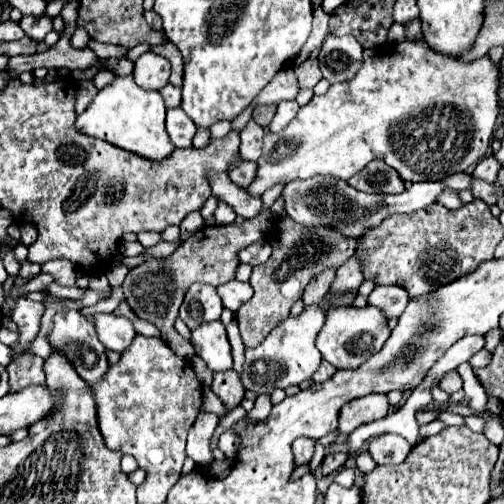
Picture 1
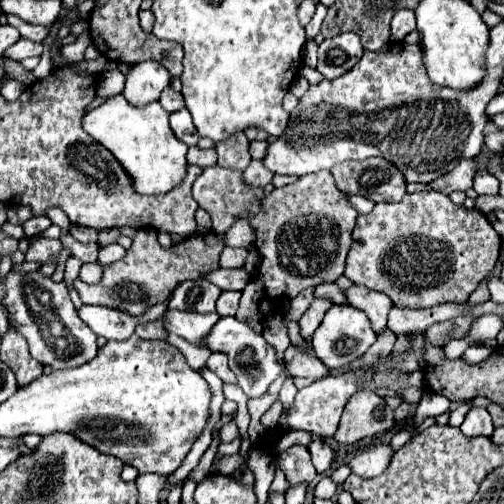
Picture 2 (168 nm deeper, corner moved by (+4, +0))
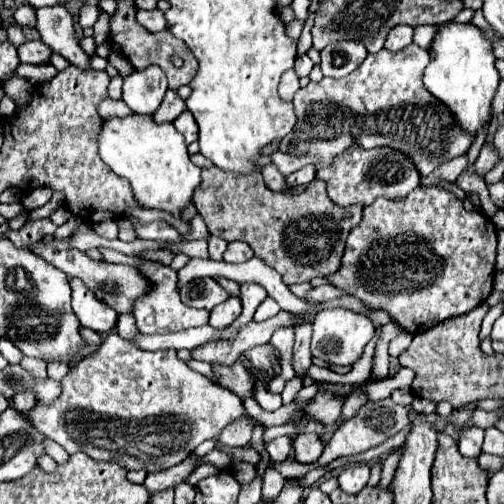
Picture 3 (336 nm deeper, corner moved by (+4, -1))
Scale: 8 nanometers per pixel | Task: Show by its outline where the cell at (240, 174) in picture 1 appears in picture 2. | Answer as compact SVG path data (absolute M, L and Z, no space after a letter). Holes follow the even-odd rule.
M252 160L250 166L242 172L244 176L244 182L250 186L250 188L264 188L270 180L272 180L272 174L268 174L262 166L262 162L256 162Z

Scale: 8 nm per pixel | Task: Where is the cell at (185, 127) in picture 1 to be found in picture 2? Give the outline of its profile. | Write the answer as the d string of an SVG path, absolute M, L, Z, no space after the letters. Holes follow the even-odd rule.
M186 108L170 114L170 128L172 128L174 136L178 140L182 140L184 144L188 144L188 146L194 146L198 142L198 138L200 138L196 134L194 124L192 124L192 116L190 116L190 112Z

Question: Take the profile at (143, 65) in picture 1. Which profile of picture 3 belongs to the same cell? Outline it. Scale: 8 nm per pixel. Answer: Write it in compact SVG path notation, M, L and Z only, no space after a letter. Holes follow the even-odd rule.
M148 67L124 79L122 101L140 115L152 115L160 107L166 89L164 71L160 71L160 67Z

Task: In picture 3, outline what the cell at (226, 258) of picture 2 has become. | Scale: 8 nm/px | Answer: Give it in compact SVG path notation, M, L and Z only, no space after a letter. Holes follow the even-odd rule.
M242 241L228 243L228 249L224 253L224 261L226 263L244 263L244 261L248 261L252 257L254 257L252 249L246 243L242 243Z

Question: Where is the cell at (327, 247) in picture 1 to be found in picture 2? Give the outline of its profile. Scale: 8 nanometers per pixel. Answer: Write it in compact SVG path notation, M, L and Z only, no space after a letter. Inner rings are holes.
M212 166L196 178L192 194L198 206L212 216L212 228L226 232L234 218L240 216L246 218L256 232L262 264L256 278L242 290L240 308L236 312L240 322L262 322L278 308L278 302L296 298L308 286L336 282L344 274L358 214L348 208L344 194L340 194L328 170L304 174L296 182L264 194L262 188L248 188L240 172Z

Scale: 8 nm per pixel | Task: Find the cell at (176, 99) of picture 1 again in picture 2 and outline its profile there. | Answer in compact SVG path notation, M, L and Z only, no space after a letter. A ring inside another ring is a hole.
M168 86L160 96L160 104L166 112L176 112L176 110L184 108L184 98L180 92L176 92L172 86Z

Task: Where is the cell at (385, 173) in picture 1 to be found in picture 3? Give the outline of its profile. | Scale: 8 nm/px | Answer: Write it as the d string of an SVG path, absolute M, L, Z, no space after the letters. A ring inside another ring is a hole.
M352 143L344 153L336 155L334 161L326 167L320 169L320 173L316 173L318 179L326 181L326 189L328 189L328 197L338 205L338 207L348 207L348 205L370 205L376 197L386 197L386 199L404 199L412 189L416 189L420 185L420 173L416 169L416 165L412 163L412 159L408 155L404 155L402 151L390 149L390 147L376 147L376 149L360 149L356 143ZM388 157L388 161L378 161L374 163L374 159L384 159Z

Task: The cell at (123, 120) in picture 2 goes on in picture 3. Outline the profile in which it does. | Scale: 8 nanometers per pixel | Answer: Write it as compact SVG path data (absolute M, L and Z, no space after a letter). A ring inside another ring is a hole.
M150 115L110 119L102 127L98 143L102 161L114 173L130 181L140 207L168 211L180 219L182 211L192 205L194 189L200 185L200 167L190 161L184 137L172 123L158 125Z

